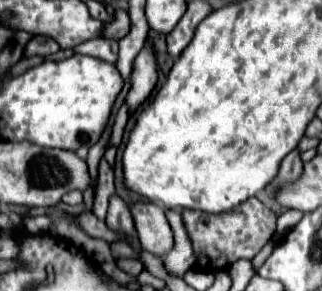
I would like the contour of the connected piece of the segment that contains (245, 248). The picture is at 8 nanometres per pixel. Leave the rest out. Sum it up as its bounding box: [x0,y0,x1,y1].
[182,198,276,272]

